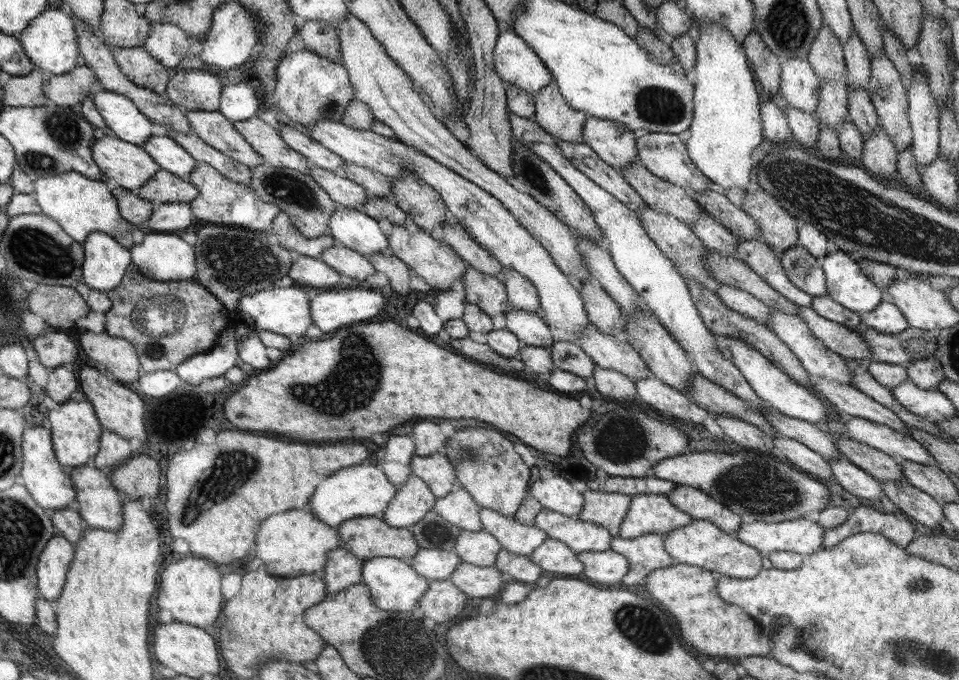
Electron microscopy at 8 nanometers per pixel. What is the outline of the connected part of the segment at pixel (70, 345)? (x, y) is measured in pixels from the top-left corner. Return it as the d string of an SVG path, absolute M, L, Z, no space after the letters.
M46 328L34 340L34 350L38 353L41 366L49 369L71 366L78 358L76 342L54 328Z

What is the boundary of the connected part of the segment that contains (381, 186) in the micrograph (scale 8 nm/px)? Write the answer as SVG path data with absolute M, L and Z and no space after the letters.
M346 162L343 166L342 176L348 180L362 185L369 196L382 196L391 198L394 189L393 182L386 175L365 166L358 166L353 162Z

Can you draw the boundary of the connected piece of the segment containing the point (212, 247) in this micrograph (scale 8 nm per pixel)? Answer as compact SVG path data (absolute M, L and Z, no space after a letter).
M214 223L198 230L197 262L201 278L199 282L224 303L228 311L235 313L240 298L268 289L276 282L276 276L284 278L293 266L292 256L286 247L268 244L263 231L253 231Z

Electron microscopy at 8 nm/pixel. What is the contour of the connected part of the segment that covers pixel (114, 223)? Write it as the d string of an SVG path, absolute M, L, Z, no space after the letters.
M70 171L51 177L38 177L33 181L33 185L35 199L41 212L59 223L73 239L83 243L90 233L102 231L112 235L119 243L128 248L134 246L134 238L132 238L134 224L128 222L120 213L117 197L104 179L91 179L86 175Z

